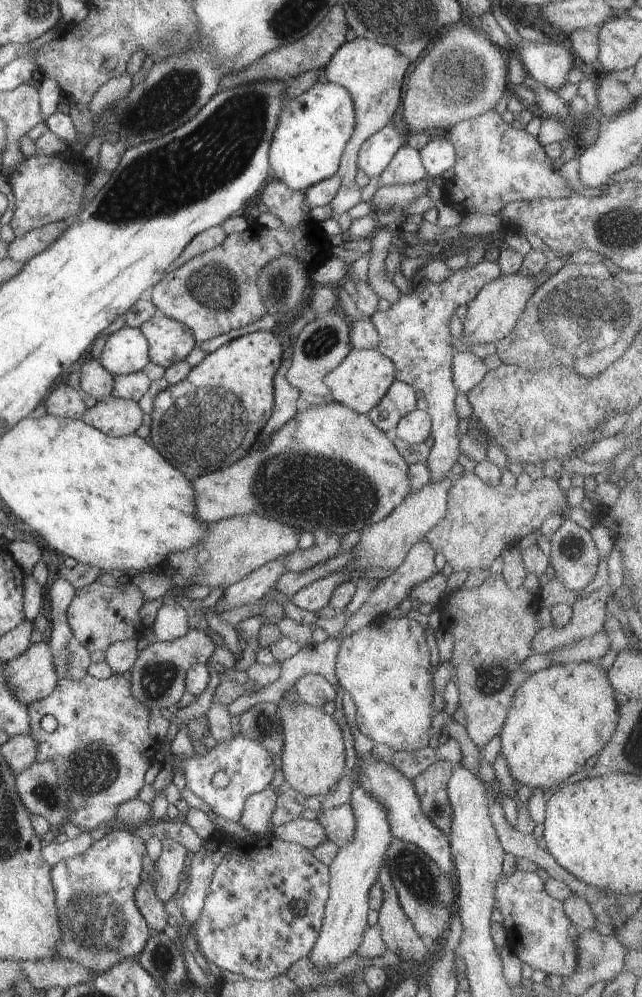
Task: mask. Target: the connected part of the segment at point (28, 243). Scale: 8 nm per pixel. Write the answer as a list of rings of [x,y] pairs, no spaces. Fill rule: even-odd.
[[[59,221],[56,223],[49,223],[36,230],[30,230],[28,234],[24,234],[22,238],[15,238],[8,244],[8,258],[14,261],[25,262],[30,258],[44,252],[53,241],[66,228],[69,222]]]

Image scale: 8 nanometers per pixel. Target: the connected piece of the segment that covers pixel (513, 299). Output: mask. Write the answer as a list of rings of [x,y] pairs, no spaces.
[[[520,272],[500,276],[492,282],[488,282],[472,303],[468,304],[466,316],[462,321],[464,324],[464,344],[488,344],[496,343],[508,336],[516,322],[520,320],[528,299],[534,294],[537,286],[543,283],[548,277],[536,275],[528,277]]]

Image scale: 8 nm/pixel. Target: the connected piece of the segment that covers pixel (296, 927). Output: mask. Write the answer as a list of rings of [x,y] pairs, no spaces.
[[[270,839],[267,842],[254,844],[237,843],[233,852],[224,856],[224,860],[218,864],[209,888],[209,894],[206,896],[204,910],[200,918],[191,928],[191,936],[194,946],[199,950],[207,961],[213,962],[218,968],[240,974],[249,980],[264,981],[274,976],[284,975],[292,964],[302,958],[306,958],[312,952],[314,944],[318,940],[320,930],[323,924],[324,912],[329,900],[329,880],[330,868],[316,860],[311,850],[300,846],[300,844],[285,842],[282,840]]]

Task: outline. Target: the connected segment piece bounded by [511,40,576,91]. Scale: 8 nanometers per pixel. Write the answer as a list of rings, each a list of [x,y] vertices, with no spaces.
[[[524,42],[522,46],[512,49],[511,53],[516,54],[524,63],[528,75],[553,91],[568,83],[568,72],[572,70],[576,58],[571,50],[555,43]]]

